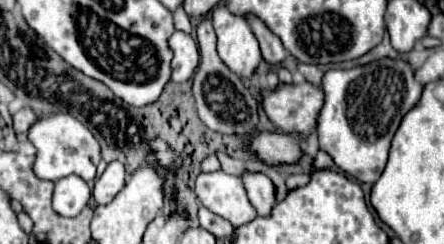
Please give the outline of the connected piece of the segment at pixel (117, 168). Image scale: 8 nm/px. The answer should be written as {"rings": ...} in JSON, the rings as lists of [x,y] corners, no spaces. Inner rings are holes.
{"rings":[[[114,160],[106,166],[104,174],[96,180],[92,196],[96,198],[98,204],[108,204],[124,188],[124,182],[126,182],[124,166],[118,160]]]}

